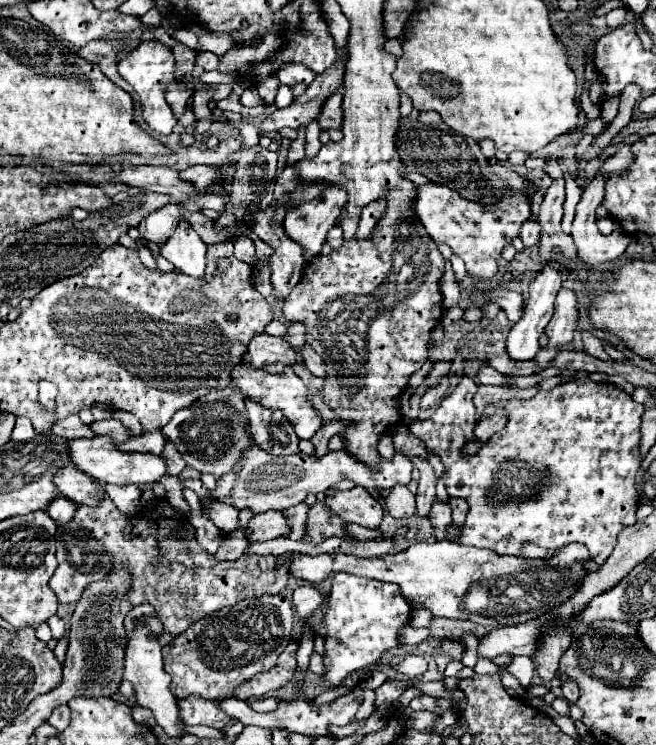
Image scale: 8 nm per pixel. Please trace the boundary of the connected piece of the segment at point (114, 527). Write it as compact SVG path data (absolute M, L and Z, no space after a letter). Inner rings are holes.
M109 497L101 499L101 505L87 507L79 505L73 521L57 527L57 571L49 581L49 587L55 591L59 603L63 605L75 605L85 587L97 579L103 579L109 575L111 569L119 569L125 565L133 577L133 589L127 593L127 599L133 605L151 603L155 607L155 613L161 617L161 623L165 625L165 631L171 635L183 633L191 623L197 619L223 609L233 607L237 601L243 601L245 597L261 597L265 593L277 595L281 589L285 589L289 571L287 565L277 567L277 557L239 557L237 561L215 561L213 555L201 549L197 539L193 537L193 529L187 531L183 525L189 525L187 517L183 517L179 511L175 511L167 501L159 501L155 509L145 511L135 517L123 515Z

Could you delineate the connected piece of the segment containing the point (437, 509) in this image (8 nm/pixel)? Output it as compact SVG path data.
M435 501L429 513L429 521L433 525L433 537L437 541L445 541L449 539L449 525L451 525L451 507L447 503L439 503Z

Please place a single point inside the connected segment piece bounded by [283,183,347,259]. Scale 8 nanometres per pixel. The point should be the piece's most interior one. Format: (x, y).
(307, 225)

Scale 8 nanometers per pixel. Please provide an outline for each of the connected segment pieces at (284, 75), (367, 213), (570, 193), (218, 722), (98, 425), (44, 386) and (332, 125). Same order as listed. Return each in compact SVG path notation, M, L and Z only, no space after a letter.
M283 65L277 71L277 77L279 77L281 85L295 85L295 83L309 85L315 79L313 71L305 69L305 65Z
M385 199L383 201L375 201L371 205L367 205L361 213L361 219L359 219L359 227L357 227L357 237L365 239L369 237L369 233L375 229L377 225L377 219L381 217L381 213L385 211Z
M568 170L563 171L565 180L566 196L563 204L564 216L561 222L561 229L566 234L571 234L572 223L575 217L575 209L580 201L582 189L577 185Z
M189 695L179 701L181 719L187 725L209 725L213 729L225 729L231 723L231 717L221 711L221 701L205 701L199 695Z
M109 419L109 421L95 421L89 425L93 429L93 433L97 435L109 435L113 443L123 443L127 439L131 439L131 431L117 419Z
M41 381L39 383L39 402L44 408L53 410L55 407L55 398L57 395L56 386L48 381Z
M333 93L323 109L321 109L321 115L319 115L319 125L321 129L341 129L341 121L343 121L343 109L341 109L341 101L343 101L343 95L341 93Z

